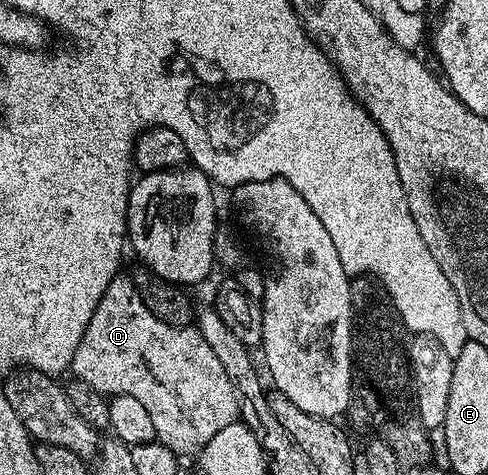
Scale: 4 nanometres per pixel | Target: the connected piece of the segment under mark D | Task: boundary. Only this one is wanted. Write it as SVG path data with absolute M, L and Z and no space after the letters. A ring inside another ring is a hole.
M124 273L116 274L110 281L110 285L106 285L106 291L102 293L102 299L98 301L98 305L90 317L90 323L86 325L86 331L82 333L82 339L78 341L78 349L74 349L70 371L75 378L86 381L86 385L90 385L90 389L98 389L98 393L102 396L129 395L138 400L150 412L158 442L169 447L173 456L176 457L180 457L180 455L199 456L202 448L210 441L210 437L214 437L214 433L218 433L218 429L226 429L226 425L237 422L242 406L242 400L237 395L230 377L226 377L226 369L222 369L222 361L218 361L214 349L210 349L210 345L206 343L206 337L202 337L199 326L175 327L174 325L166 325L166 321L158 321L158 317L154 317L154 313L150 313L150 309L146 309L142 297L136 292L136 286L132 284L131 278Z

